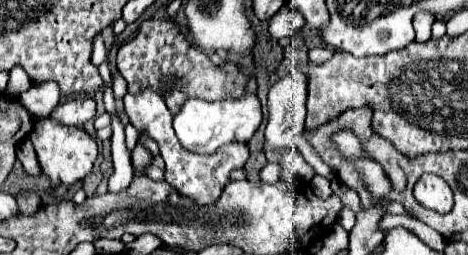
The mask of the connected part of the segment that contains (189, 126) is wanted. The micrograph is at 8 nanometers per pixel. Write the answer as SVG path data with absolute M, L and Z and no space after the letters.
M246 93L238 99L224 101L202 101L202 99L186 99L180 111L174 115L174 131L180 145L194 153L214 153L218 145L226 145L226 141L250 141L256 129L262 123L262 107L254 93Z

